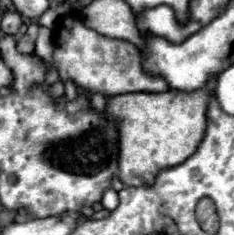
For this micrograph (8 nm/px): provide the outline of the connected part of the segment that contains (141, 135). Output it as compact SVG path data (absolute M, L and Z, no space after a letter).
M212 76L206 86L192 92L168 90L162 94L136 92L118 94L108 102L108 112L118 118L120 128L120 156L118 156L118 176L126 186L152 186L156 174L162 168L178 166L188 160L206 130L206 110L212 92L216 90L218 76Z

